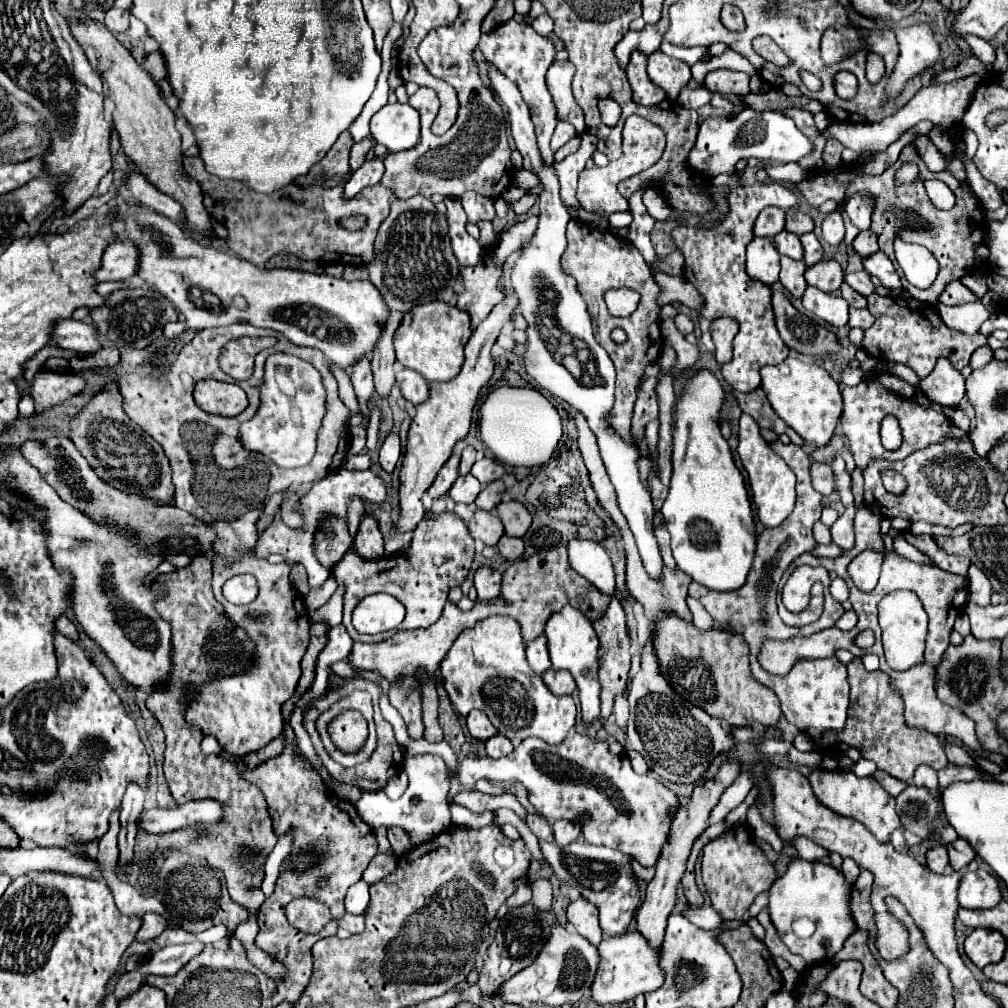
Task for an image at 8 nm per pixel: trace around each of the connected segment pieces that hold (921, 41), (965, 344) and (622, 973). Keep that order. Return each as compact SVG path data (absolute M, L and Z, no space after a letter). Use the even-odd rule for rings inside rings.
M926 24L896 30L896 38L900 44L900 58L892 76L888 78L888 96L900 94L906 80L932 68L940 56L940 46L934 40L934 32Z
M870 294L866 300L868 300L868 310L876 318L876 322L864 332L862 348L866 344L866 352L878 360L900 362L910 366L920 380L926 378L930 370L934 370L938 358L948 358L956 370L962 370L964 366L968 366L972 352L978 346L986 344L986 336L982 334L966 336L966 334L952 332L940 320L938 310L934 306L926 306L924 302L918 302L918 300L906 302L902 296L882 298L878 294Z
M626 932L618 938L604 938L598 944L598 970L592 982L592 1000L596 1004L622 1004L638 994L656 990L662 986L662 970L658 968L658 952L648 946L648 942L638 932Z

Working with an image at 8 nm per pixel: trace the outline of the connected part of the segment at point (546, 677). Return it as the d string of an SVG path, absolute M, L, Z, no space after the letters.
M550 668L546 674L542 674L542 680L554 696L566 696L566 694L572 694L576 690L576 682L568 670L556 672Z

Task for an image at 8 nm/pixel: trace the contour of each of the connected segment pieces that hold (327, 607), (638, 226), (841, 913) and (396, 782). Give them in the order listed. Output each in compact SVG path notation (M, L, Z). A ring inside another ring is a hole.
M338 588L322 608L312 612L312 620L324 620L330 626L342 624L342 588Z
M638 190L628 200L628 206L630 206L630 214L632 214L632 224L628 226L626 240L632 242L636 248L640 248L644 260L650 266L662 270L660 262L656 262L656 254L654 254L652 244L650 244L650 234L656 221L646 212L646 206L642 204L642 190Z
M802 858L792 860L786 868L786 874L774 880L774 884L770 886L768 910L782 942L792 954L802 956L808 966L834 958L836 952L844 948L848 936L858 928L850 912L850 884L844 880L840 870L824 862L808 862ZM798 918L810 918L816 924L816 930L810 938L796 936L792 924Z
M398 772L398 774L394 774L394 778L390 778L390 782L386 784L384 792L386 792L388 798L398 800L404 794L406 788L408 788L408 776L404 772Z

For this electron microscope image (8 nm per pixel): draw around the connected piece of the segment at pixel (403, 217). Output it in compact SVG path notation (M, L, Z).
M422 196L392 202L388 218L378 228L374 246L376 246L376 256L374 262L370 262L368 272L372 284L382 292L390 308L390 322L386 322L386 334L382 334L382 342L378 342L372 354L372 376L378 396L388 398L394 386L394 362L396 362L392 348L394 330L402 322L404 314L416 306L416 300L418 304L432 300L442 300L450 304L452 300L456 300L454 282L458 278L460 264L450 246L446 216L438 212L428 198Z

